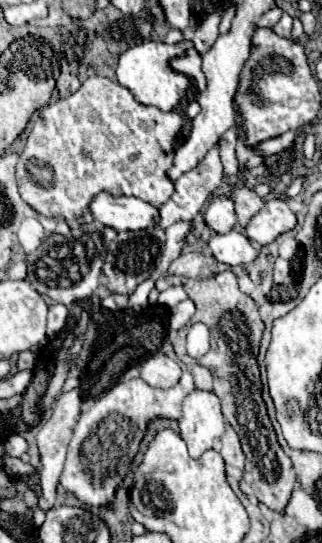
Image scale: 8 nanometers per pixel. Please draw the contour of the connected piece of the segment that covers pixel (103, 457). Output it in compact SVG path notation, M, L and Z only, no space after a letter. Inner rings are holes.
M186 370L180 382L168 390L152 388L142 378L132 378L126 382L118 382L112 390L104 392L100 398L84 406L82 422L78 420L72 440L68 444L68 454L60 476L60 484L68 492L72 492L82 504L88 504L92 508L110 506L114 502L118 486L126 478L130 464L140 450L140 442L146 436L148 424L154 418L180 420L182 400L192 390L194 390L194 380L192 374ZM124 420L130 426L124 426Z

